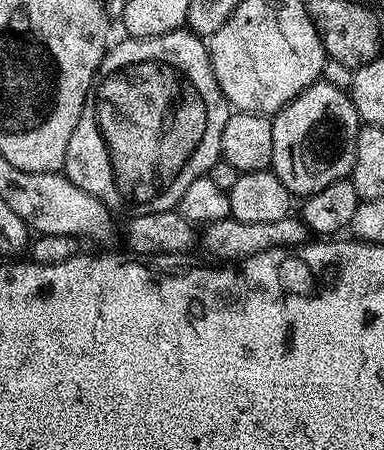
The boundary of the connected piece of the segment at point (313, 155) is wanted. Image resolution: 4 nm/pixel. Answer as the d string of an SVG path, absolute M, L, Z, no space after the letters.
M316 82L310 84L296 100L291 100L274 113L271 120L273 126L273 158L271 168L282 184L287 187L295 198L306 198L317 190L325 190L338 180L346 180L351 175L351 167L357 158L357 134L361 121L353 106L350 95L344 89Z

